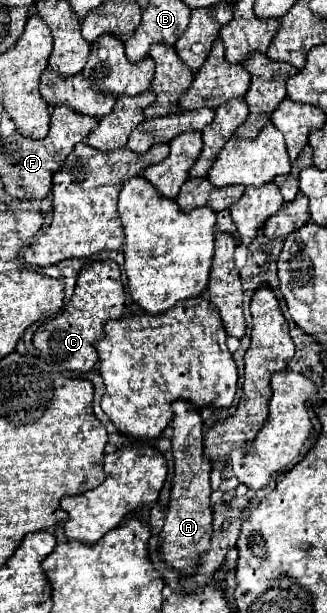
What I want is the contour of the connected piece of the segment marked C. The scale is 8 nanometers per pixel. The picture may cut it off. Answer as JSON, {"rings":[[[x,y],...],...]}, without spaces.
{"rings":[[[90,261],[78,273],[76,289],[66,309],[54,319],[42,323],[34,333],[34,347],[60,367],[68,371],[90,371],[98,363],[94,341],[104,337],[104,325],[108,319],[120,319],[124,311],[124,285],[120,281],[120,267],[116,261]]]}

